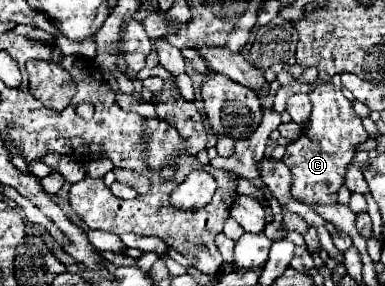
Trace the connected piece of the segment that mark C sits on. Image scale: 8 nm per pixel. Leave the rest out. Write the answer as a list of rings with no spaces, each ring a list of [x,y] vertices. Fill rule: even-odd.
[[[318,84],[310,92],[312,100],[312,116],[306,124],[302,136],[298,140],[292,140],[286,146],[286,154],[282,162],[290,168],[294,184],[292,184],[292,196],[308,206],[314,204],[336,204],[338,188],[344,184],[346,170],[352,164],[352,158],[356,154],[356,146],[366,142],[368,134],[362,126],[362,120],[354,114],[352,104],[346,100],[346,96],[334,86],[334,84]]]

